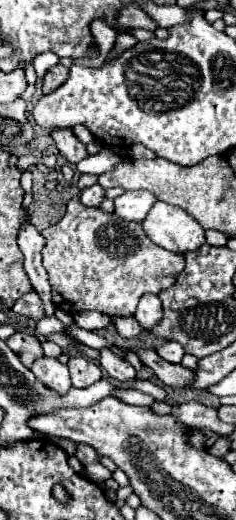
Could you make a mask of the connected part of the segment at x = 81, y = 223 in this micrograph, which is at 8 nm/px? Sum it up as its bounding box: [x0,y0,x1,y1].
[42,174,184,317]

